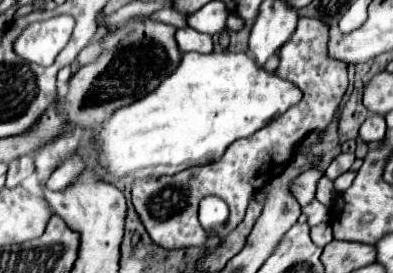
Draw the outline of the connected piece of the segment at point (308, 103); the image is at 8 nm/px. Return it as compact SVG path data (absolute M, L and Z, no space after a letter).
M300 17L294 35L280 49L280 67L276 75L296 83L302 89L304 97L298 105L290 107L284 115L276 117L254 135L234 141L226 149L226 153L210 165L184 169L174 177L146 177L146 181L134 181L132 203L154 243L166 249L204 245L210 235L202 229L198 221L198 203L208 195L216 195L226 201L230 209L228 221L234 221L234 225L238 227L246 213L248 201L252 199L252 193L258 191L258 181L262 175L268 173L268 167L270 179L274 179L292 161L294 149L298 149L298 145L310 131L326 129L330 125L342 101L342 95L348 89L348 73L344 61L334 61L326 57L328 31L330 25L326 25L324 21Z

